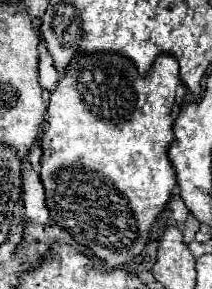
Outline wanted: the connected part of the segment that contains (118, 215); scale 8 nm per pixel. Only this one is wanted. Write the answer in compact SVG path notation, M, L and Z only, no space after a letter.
M92 53L92 55L76 55L68 67L66 73L58 79L56 89L50 93L48 99L48 107L46 107L46 131L40 137L40 147L42 147L42 159L40 159L40 181L44 183L46 189L46 205L50 209L50 217L62 227L66 229L80 245L90 247L104 263L106 267L122 267L126 261L132 261L144 247L148 241L148 231L152 227L152 223L156 221L156 215L164 211L164 207L168 205L170 197L172 197L172 189L176 185L176 175L174 169L168 161L168 145L172 143L172 105L174 105L174 91L180 83L178 77L178 61L168 55L162 53L154 59L152 67L148 69L146 75L140 75L136 71L136 67L132 65L132 61L124 59L124 55L116 55L116 53Z

